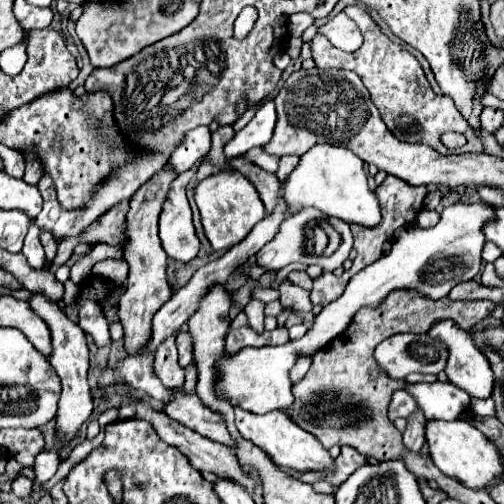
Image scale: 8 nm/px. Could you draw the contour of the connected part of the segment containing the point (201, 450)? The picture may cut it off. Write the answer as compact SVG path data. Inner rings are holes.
M142 399L136 401L134 407L136 407L136 419L148 421L148 423L156 429L156 433L158 433L158 437L160 437L162 441L166 441L168 445L180 449L180 453L184 453L184 455L188 457L188 461L190 461L190 465L192 465L194 469L198 469L198 471L210 471L210 473L214 473L214 475L226 475L228 479L236 479L238 483L244 483L244 487L246 487L248 491L254 489L256 481L250 479L248 475L244 475L242 467L236 463L236 457L232 455L232 451L230 451L226 445L216 443L216 441L212 441L212 439L206 439L206 437L198 435L196 431L192 431L192 429L180 425L178 421L170 419L166 413L156 411L154 407L150 407L150 405L148 405L146 401L142 401Z

